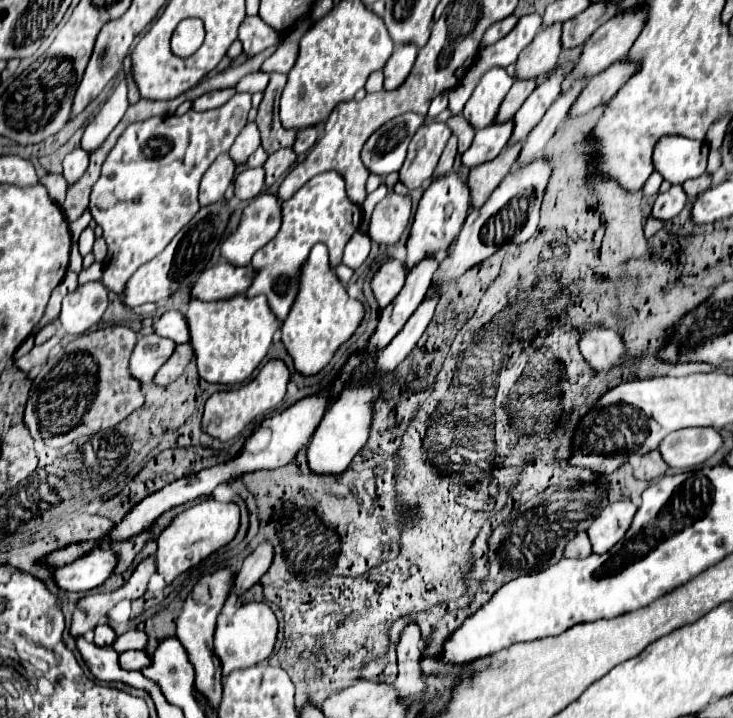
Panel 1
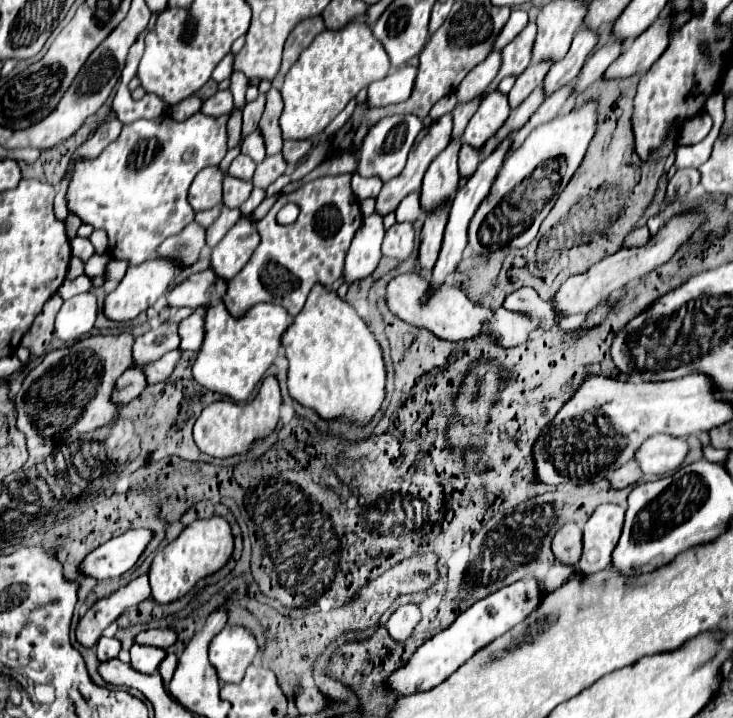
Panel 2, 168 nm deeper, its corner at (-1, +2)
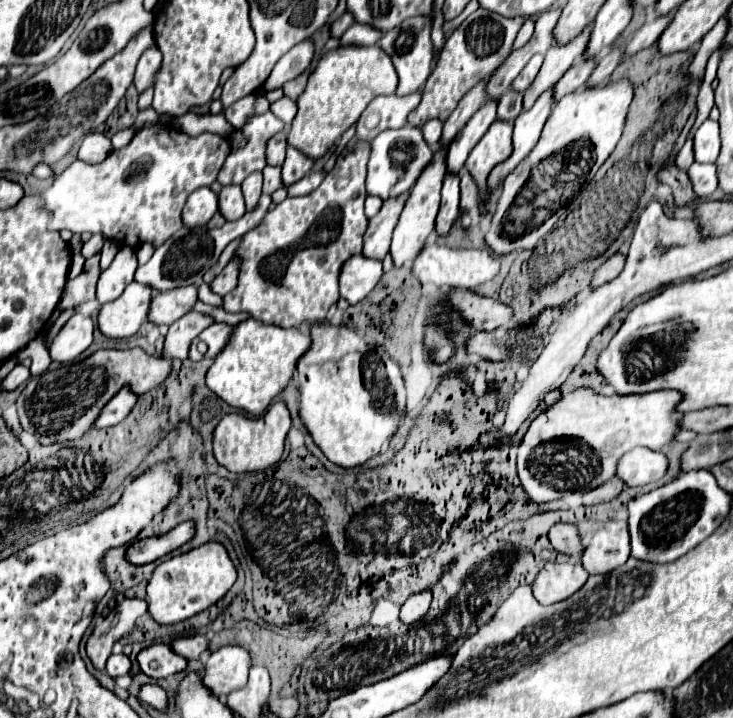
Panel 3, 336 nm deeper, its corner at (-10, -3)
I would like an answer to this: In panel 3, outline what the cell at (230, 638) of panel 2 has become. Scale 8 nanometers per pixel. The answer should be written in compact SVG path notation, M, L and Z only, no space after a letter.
M224 646L210 654L208 662L204 664L202 684L210 688L212 696L224 698L228 692L242 688L248 680L250 670L250 656L240 646Z

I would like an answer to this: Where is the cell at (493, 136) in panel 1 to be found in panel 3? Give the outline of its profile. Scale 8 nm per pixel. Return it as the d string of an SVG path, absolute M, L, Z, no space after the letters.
M588 58L588 60L578 60L576 64L570 66L570 70L560 78L560 82L554 86L556 88L556 94L554 94L554 100L558 102L562 96L582 88L586 84L586 80L590 78L592 70L596 68L596 60L594 58Z

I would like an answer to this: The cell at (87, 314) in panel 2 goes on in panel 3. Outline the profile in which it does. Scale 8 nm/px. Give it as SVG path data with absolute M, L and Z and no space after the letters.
M82 312L74 314L54 336L48 348L50 358L62 366L74 364L82 356L82 352L92 344L92 332L94 332L92 318Z

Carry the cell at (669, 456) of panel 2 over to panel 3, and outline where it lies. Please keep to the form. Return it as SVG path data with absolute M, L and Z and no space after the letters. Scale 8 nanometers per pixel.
M634 448L622 456L616 464L616 476L624 482L624 486L644 486L650 482L658 482L666 474L668 460L664 454L658 454L648 448Z

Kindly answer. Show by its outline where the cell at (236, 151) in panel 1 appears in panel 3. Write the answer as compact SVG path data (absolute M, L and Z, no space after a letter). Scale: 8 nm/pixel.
M254 172L252 176L248 176L242 182L242 192L244 192L244 200L246 200L246 208L254 208L254 204L258 204L260 192L262 192L262 174Z

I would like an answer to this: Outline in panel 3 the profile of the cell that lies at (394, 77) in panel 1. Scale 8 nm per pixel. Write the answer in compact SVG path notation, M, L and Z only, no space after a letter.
M412 92L408 96L392 94L374 98L356 124L356 138L370 142L374 140L374 136L378 136L378 132L406 126L406 116L418 106L418 102L418 92Z

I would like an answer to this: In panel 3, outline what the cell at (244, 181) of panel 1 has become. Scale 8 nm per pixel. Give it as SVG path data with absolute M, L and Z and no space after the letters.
M224 186L218 192L218 212L230 222L238 220L246 212L244 196L238 186Z

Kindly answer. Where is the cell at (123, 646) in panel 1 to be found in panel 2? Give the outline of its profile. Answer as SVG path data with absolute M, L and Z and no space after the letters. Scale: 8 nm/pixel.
M145 629L141 633L137 633L135 641L139 645L153 645L153 647L161 647L161 649L167 649L169 645L173 645L177 639L175 631L171 629Z

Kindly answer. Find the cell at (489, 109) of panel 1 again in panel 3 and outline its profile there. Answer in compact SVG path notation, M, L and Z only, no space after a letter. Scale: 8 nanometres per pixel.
M496 120L468 154L464 168L470 172L472 180L478 186L478 204L482 216L492 214L496 208L496 196L492 196L486 188L488 174L496 164L508 160L510 152L512 152L512 122Z

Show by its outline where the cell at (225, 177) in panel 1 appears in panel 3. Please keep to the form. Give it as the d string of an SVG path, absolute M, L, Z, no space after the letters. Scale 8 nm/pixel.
M198 188L186 200L186 208L182 210L182 222L186 228L206 226L208 220L218 212L218 196L210 188Z

